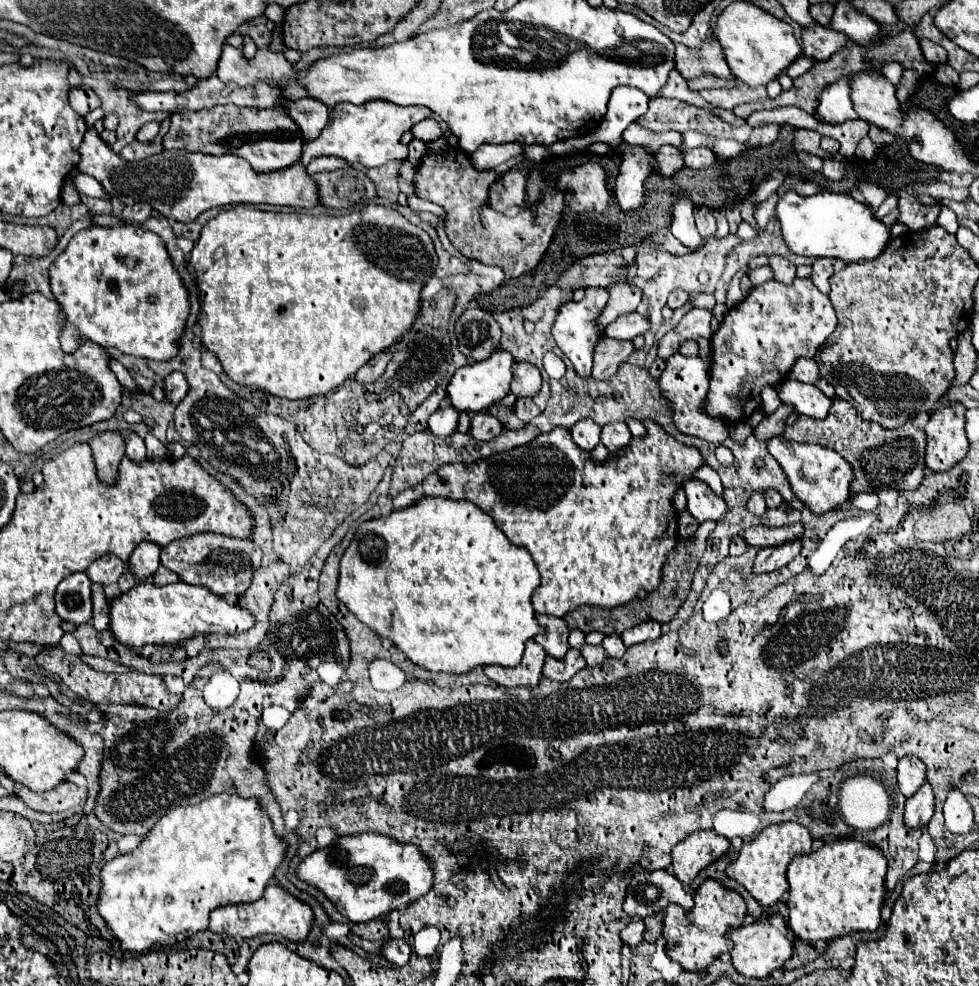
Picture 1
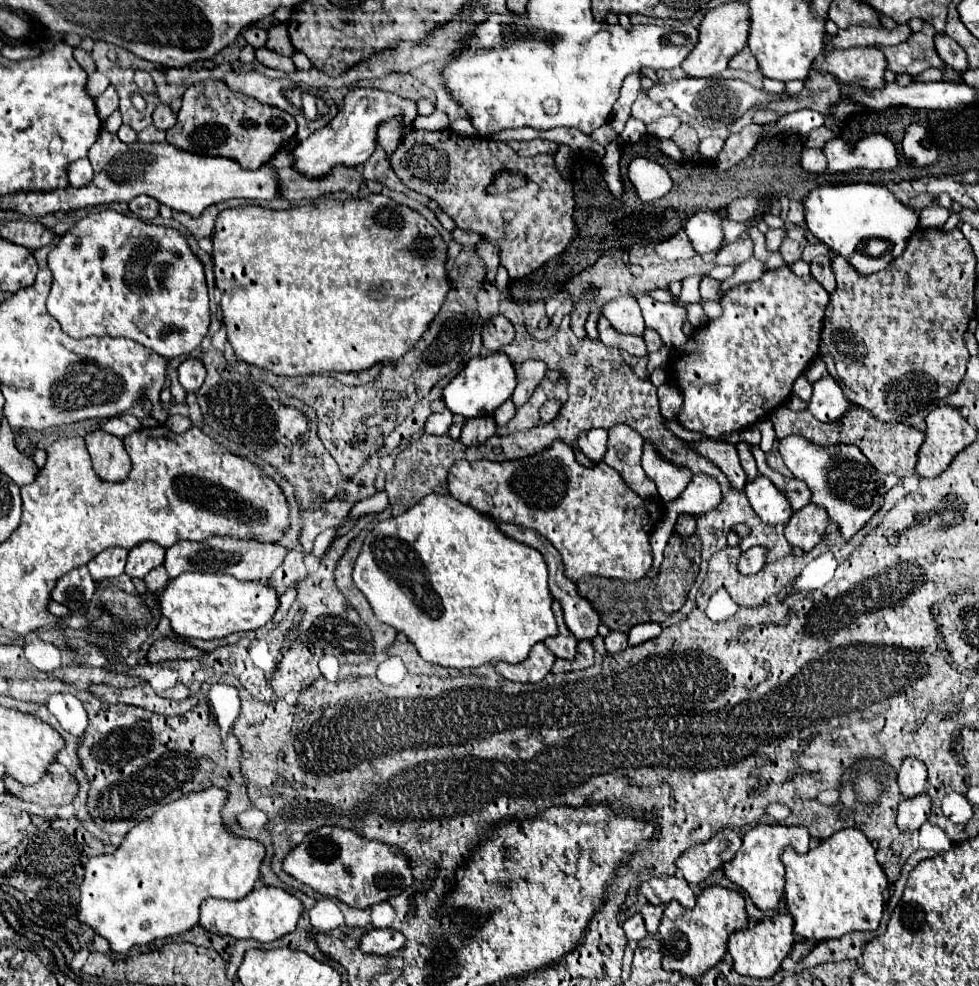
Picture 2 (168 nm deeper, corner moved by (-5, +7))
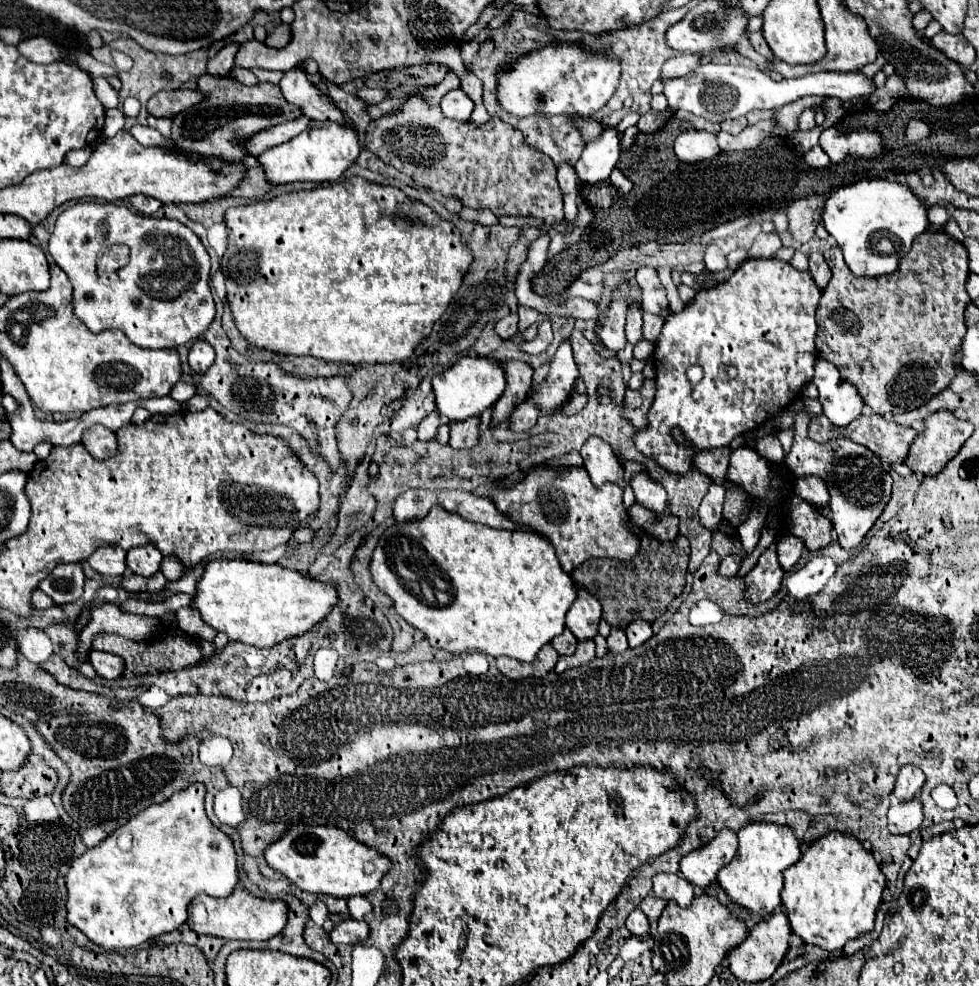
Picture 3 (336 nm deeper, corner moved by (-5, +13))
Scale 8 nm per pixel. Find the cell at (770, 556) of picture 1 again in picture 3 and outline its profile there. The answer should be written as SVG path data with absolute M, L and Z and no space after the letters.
M727 555L721 559L719 563L719 575L723 577L733 577L737 571L739 571L739 565L741 565L741 557L737 555Z

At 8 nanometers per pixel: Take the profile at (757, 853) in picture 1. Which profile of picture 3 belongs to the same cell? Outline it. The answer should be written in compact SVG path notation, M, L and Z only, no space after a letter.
M749 823L737 831L737 837L739 837L739 851L735 859L719 871L717 883L729 895L729 899L735 905L743 907L747 913L755 917L773 913L775 907L781 905L779 893L783 887L781 883L783 871L785 867L795 865L801 857L799 841L791 829L771 823Z

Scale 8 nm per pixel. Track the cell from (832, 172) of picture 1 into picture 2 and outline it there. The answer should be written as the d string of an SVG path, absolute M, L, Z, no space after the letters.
M872 133L862 138L854 146L849 146L840 137L836 137L823 147L823 153L829 161L829 171L831 173L843 173L843 171L851 171L856 168L870 171L891 171L897 165L895 145L879 133Z

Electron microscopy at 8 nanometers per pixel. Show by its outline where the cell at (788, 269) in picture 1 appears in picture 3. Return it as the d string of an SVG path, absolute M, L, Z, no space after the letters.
M807 195L793 201L787 207L789 233L797 241L809 241L815 235L815 227L821 223L821 211L825 207L825 195Z

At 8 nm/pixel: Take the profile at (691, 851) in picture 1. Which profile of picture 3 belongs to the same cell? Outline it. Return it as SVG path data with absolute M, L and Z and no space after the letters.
M723 829L711 843L691 851L681 859L683 877L701 889L715 883L719 869L723 869L737 853L737 835L731 829Z

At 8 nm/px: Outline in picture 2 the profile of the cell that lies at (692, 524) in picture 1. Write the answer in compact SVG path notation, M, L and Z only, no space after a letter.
M681 513L681 517L677 519L675 523L675 531L681 535L681 537L689 537L691 533L695 533L695 527L697 527L697 521L693 515L687 515L687 513Z

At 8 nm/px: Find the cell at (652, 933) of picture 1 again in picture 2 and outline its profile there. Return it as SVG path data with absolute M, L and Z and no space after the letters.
M649 903L641 909L641 915L645 919L645 925L647 925L649 933L657 933L657 927L659 927L661 917L663 917L663 909L665 907L661 907L661 905L655 907L655 905L649 905Z

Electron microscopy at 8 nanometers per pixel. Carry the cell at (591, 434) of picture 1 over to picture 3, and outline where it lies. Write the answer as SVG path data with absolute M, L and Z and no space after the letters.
M589 439L589 443L585 443L579 453L583 457L583 467L587 469L589 479L595 487L601 487L605 483L619 483L623 489L624 506L628 509L635 504L633 490L624 480L623 467L607 443L601 443L601 439Z

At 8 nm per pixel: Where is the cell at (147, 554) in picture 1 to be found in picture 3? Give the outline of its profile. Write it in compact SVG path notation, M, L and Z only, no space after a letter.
M153 545L135 547L135 549L127 551L127 567L135 575L141 575L141 577L155 575L161 567L161 559L163 559L163 555Z

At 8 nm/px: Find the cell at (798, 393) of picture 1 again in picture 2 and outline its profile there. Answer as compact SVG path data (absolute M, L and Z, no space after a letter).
M821 377L813 383L813 395L809 401L809 411L819 421L837 421L849 409L839 383L833 377Z

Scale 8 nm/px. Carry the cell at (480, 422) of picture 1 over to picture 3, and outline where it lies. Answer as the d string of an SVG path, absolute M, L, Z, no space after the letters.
M473 417L469 423L453 423L451 435L449 435L449 447L453 449L471 449L479 441L479 419Z

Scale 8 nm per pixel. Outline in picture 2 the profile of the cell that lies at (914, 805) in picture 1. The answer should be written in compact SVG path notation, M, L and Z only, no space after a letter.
M921 793L919 797L903 799L897 809L897 827L901 831L917 831L931 813L931 797L927 793Z

